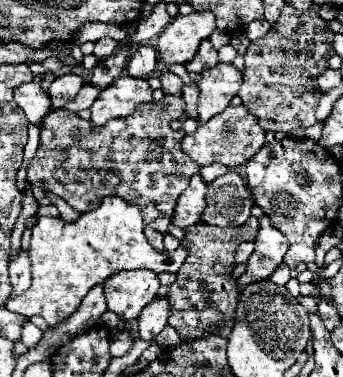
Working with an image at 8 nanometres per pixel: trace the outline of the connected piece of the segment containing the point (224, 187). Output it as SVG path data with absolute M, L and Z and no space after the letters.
M228 171L208 185L204 223L216 227L244 225L250 217L252 195L240 175Z

